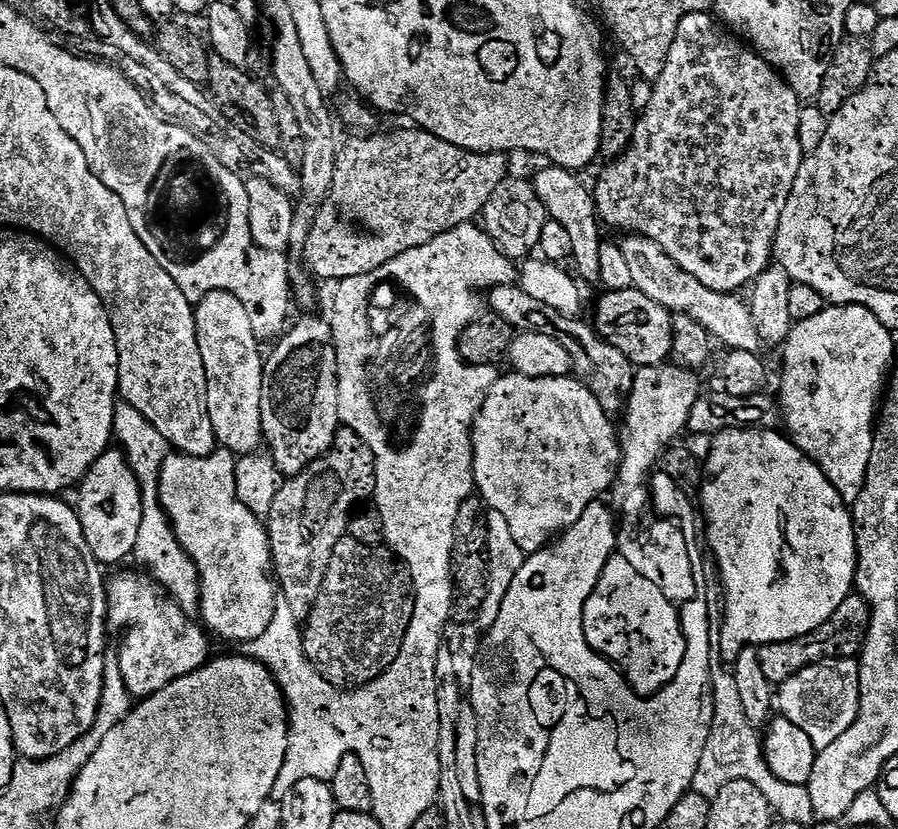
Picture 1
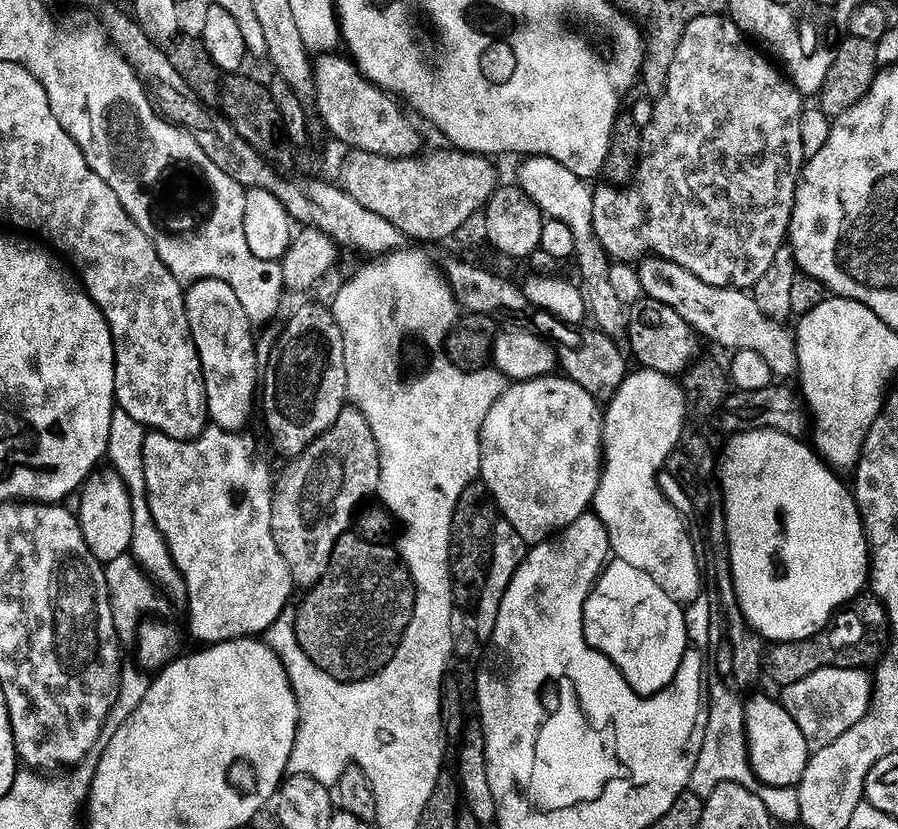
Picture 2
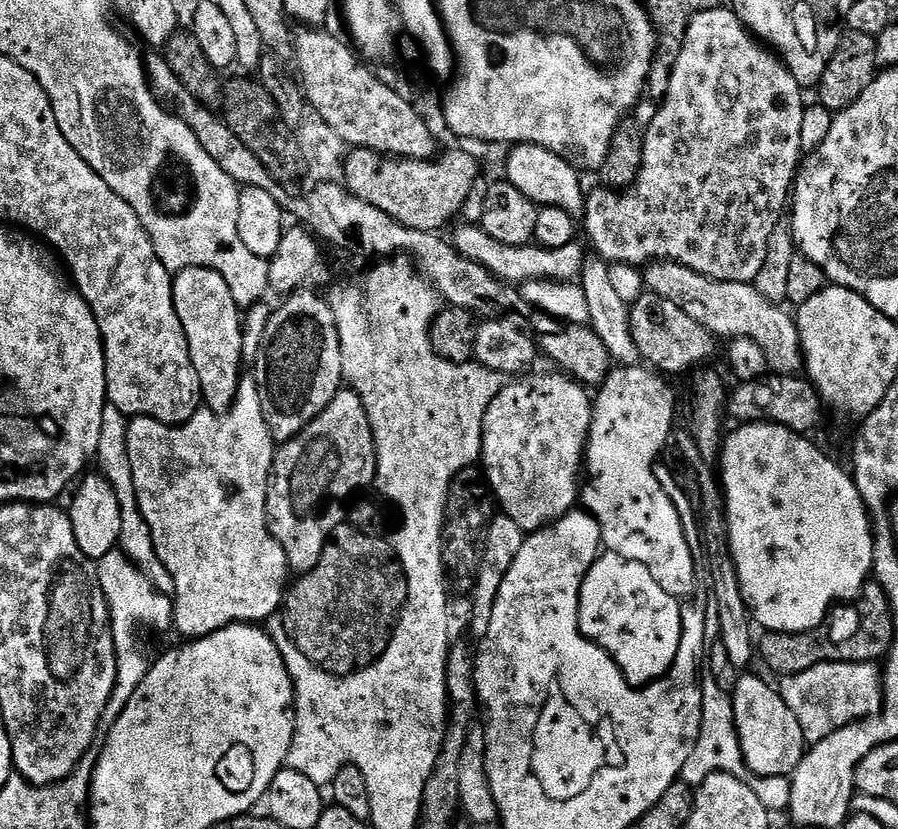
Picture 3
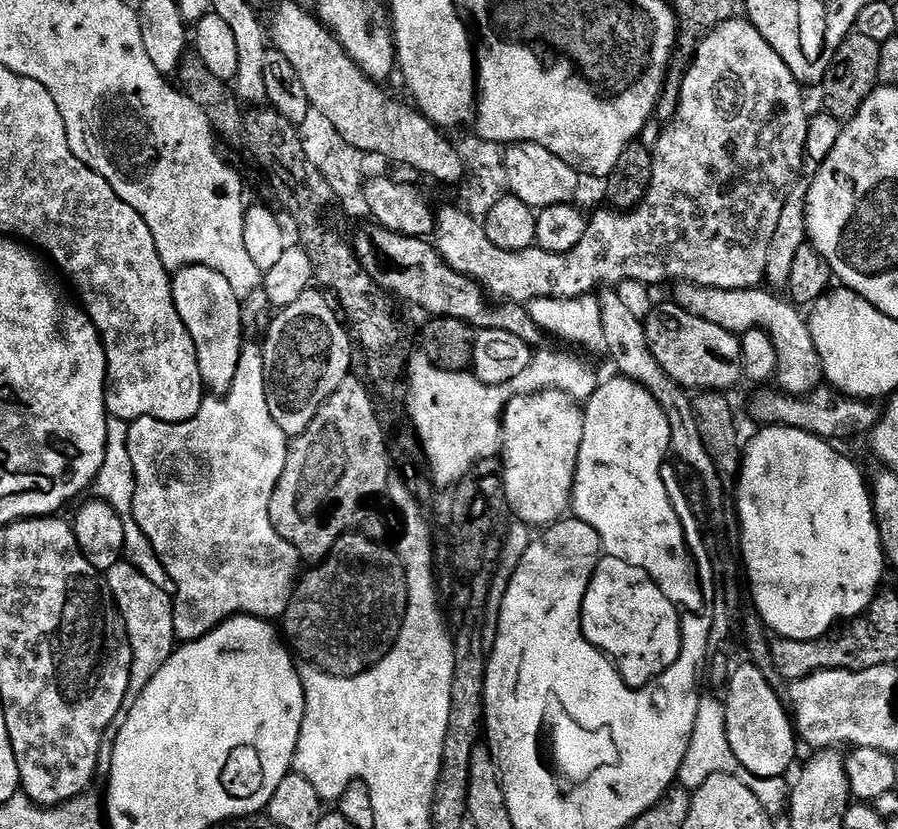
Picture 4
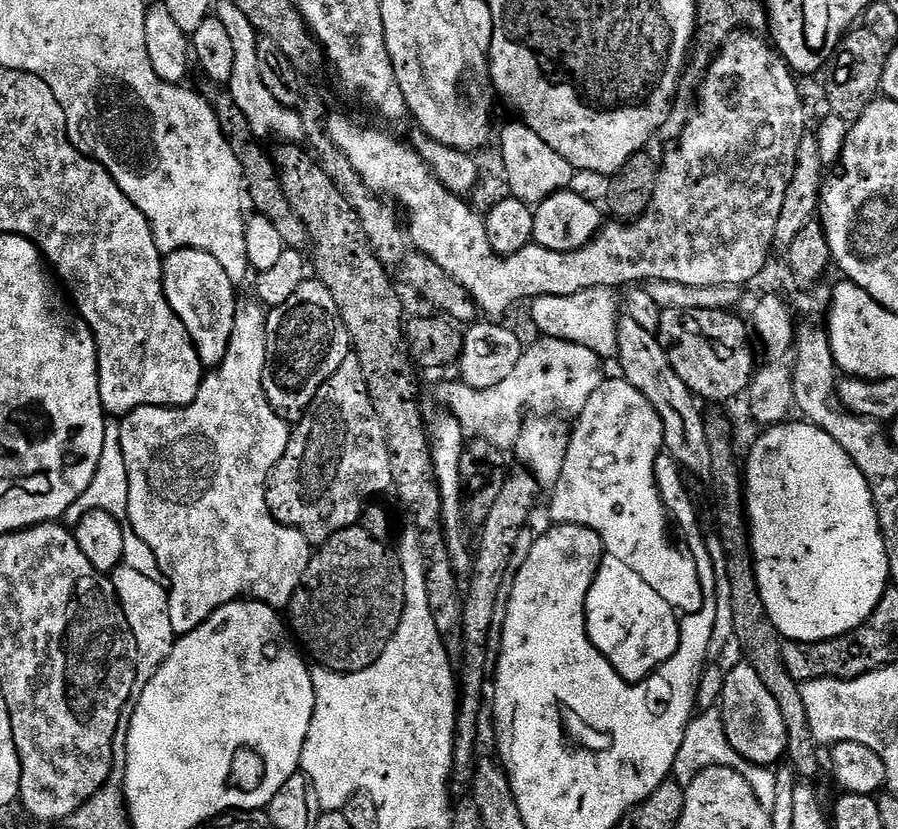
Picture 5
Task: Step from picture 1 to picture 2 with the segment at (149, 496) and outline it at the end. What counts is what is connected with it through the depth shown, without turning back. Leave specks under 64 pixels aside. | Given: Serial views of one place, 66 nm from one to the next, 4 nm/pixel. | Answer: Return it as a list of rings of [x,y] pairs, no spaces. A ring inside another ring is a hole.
[[[119,410],[113,411],[107,459],[112,460],[111,467],[124,479],[124,485],[128,488],[128,493],[132,495],[132,513],[134,514],[134,538],[130,549],[132,556],[135,557],[144,572],[164,589],[169,600],[184,602],[188,599],[184,576],[176,568],[164,535],[158,530],[158,526],[150,514],[148,491],[146,490],[146,470],[144,469],[145,437],[146,429],[143,424],[134,422],[134,418],[130,418],[130,414]]]

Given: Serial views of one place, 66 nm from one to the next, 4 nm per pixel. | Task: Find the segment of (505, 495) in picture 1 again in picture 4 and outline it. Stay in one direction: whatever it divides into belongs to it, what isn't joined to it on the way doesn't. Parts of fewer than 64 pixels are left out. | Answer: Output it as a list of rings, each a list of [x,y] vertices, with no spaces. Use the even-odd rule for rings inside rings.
[[[545,388],[543,392],[516,394],[504,405],[502,431],[502,479],[504,500],[512,507],[517,521],[529,526],[551,526],[557,520],[565,519],[572,502],[572,487],[578,466],[578,450],[582,446],[584,433],[583,407],[570,394],[562,390]]]

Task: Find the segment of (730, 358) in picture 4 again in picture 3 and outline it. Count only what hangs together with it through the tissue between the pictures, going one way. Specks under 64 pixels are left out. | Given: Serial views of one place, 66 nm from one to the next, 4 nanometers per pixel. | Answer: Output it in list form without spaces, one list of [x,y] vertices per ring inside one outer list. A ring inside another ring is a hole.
[[[646,294],[630,311],[632,337],[640,351],[641,361],[657,373],[688,372],[693,367],[692,372],[697,366],[707,365],[708,359],[716,352],[717,338],[666,298]]]

